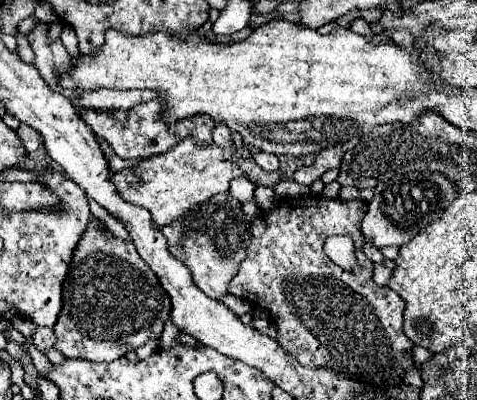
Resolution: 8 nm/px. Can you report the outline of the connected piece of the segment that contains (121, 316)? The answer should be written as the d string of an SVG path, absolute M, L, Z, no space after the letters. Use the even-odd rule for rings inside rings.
M89 225L71 261L71 271L63 283L63 309L59 313L55 335L55 349L65 357L87 361L115 361L127 351L137 349L149 339L157 339L163 331L165 319L171 311L171 299L161 287L157 275L139 257L133 243L105 233L97 225Z

